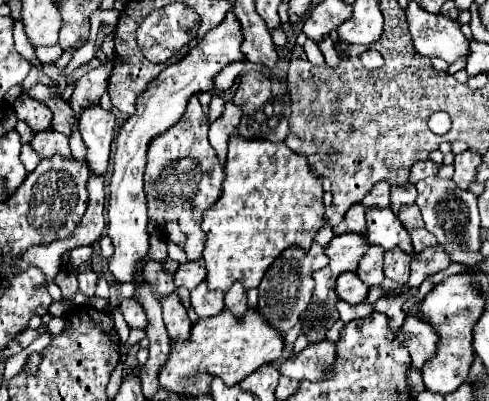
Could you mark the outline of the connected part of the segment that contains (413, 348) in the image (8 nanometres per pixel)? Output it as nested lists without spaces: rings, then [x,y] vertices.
[[[408,316],[404,328],[406,328],[406,334],[408,334],[406,346],[408,346],[408,350],[410,350],[412,366],[414,366],[416,370],[422,370],[422,364],[424,364],[428,358],[434,358],[440,336],[436,334],[436,330],[434,330],[428,322],[422,322],[422,320],[416,318],[416,316]]]

